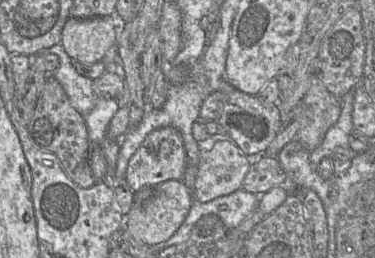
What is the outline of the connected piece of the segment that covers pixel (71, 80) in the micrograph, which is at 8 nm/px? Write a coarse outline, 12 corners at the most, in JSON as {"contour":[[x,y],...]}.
{"contour":[[61,42],[55,79],[71,105],[87,114],[99,100],[94,80],[76,71]]}

